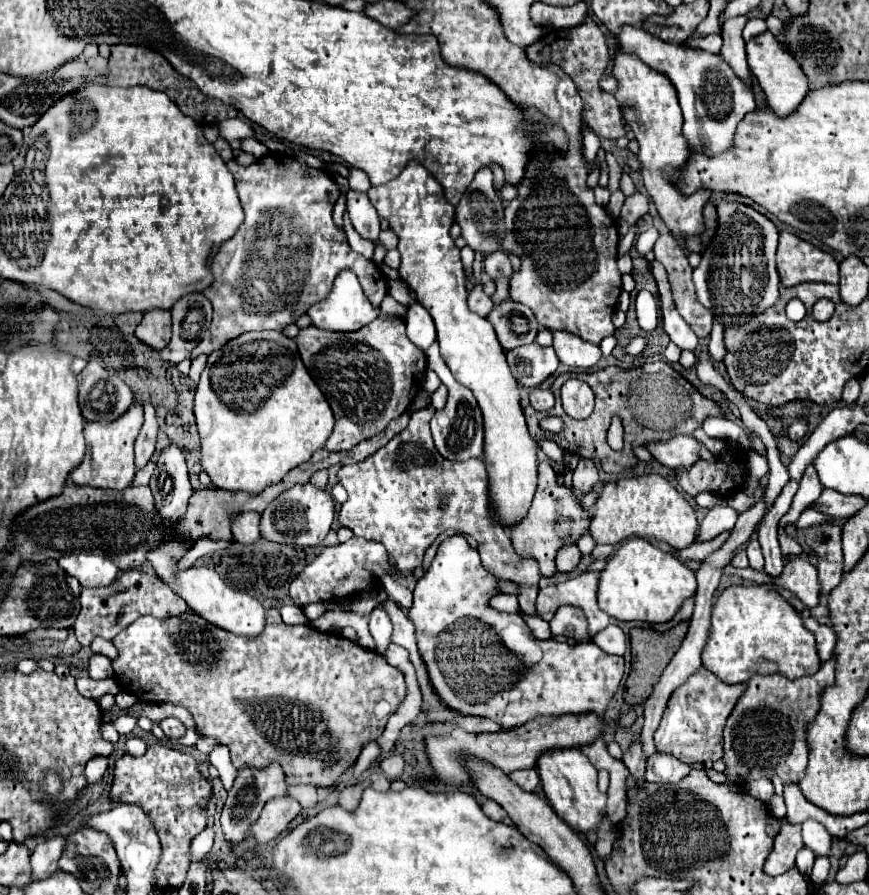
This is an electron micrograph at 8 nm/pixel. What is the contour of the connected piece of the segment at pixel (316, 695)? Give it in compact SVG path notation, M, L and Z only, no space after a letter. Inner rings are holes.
M268 609L266 613L266 629L258 635L258 637L238 637L230 631L224 631L216 625L206 623L198 613L194 611L186 611L178 617L166 617L166 619L156 619L156 617L138 617L138 621L134 621L130 627L126 627L122 633L118 633L118 637L114 637L112 641L118 649L118 657L112 661L114 667L114 677L116 681L120 681L120 687L132 695L136 695L140 701L146 703L172 703L172 705L182 705L186 707L194 719L196 719L196 729L200 735L212 735L216 737L222 745L228 745L230 753L232 753L232 763L236 769L244 767L244 765L254 765L254 767L266 767L270 761L278 761L284 767L286 773L286 781L290 785L298 785L298 783L312 783L312 785L322 785L322 787L332 787L338 783L338 777L356 763L362 747L372 741L378 739L388 723L388 717L396 711L396 707L400 705L400 701L404 699L406 693L406 685L404 685L404 677L398 669L394 669L392 665L388 665L388 661L384 659L384 655L372 651L372 649L364 649L358 643L344 639L342 635L332 635L332 633L322 633L316 631L312 625L284 625L284 621L280 619L278 609Z

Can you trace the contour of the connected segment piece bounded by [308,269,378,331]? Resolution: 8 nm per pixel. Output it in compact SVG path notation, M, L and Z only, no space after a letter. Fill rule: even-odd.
M344 269L326 299L308 309L312 325L326 331L358 331L378 317L378 309L366 299L358 277Z

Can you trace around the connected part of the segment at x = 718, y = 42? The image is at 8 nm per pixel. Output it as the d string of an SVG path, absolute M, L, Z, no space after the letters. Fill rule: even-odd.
M718 33L714 35L704 35L704 37L698 37L698 35L690 35L688 37L688 43L692 47L700 47L708 53L720 53L720 47L722 47L722 37Z

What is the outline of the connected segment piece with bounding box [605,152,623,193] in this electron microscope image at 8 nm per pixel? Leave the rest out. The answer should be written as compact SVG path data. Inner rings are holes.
M606 152L605 157L609 168L608 189L611 193L614 193L620 189L620 175L623 170L615 160L616 158L611 152Z

